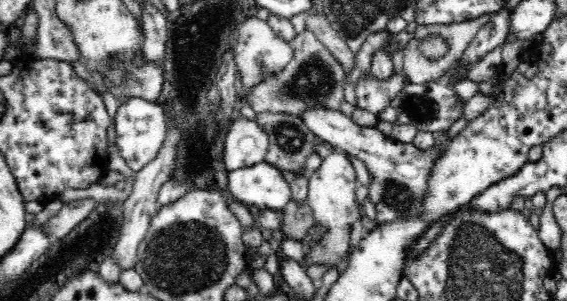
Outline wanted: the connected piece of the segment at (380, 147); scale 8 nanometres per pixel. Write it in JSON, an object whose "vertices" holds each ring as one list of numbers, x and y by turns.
{"vertices":[[312,106,303,109,300,117,307,128,327,146,333,145,348,154,353,154,363,160,367,169,374,176,368,196,376,206,376,222,382,223,397,218,399,215,414,215,420,211,420,198,428,179,431,165,448,147,449,140,443,131,437,135,437,143,431,149,419,150,412,142,405,143,387,138,376,126,361,127,351,121,339,109,329,109,325,106]]}

